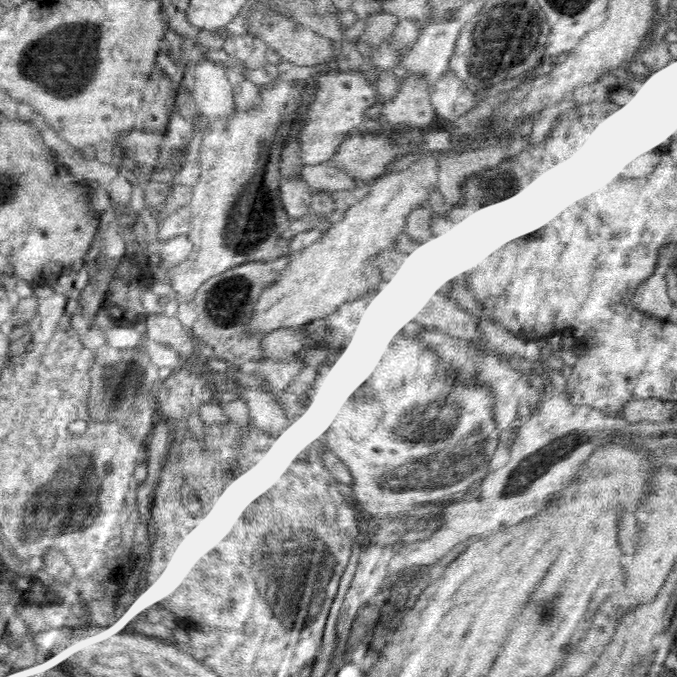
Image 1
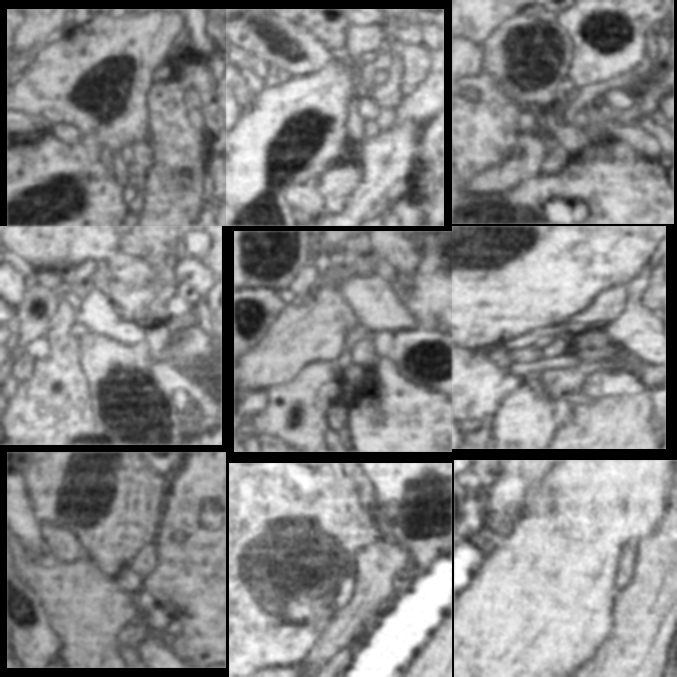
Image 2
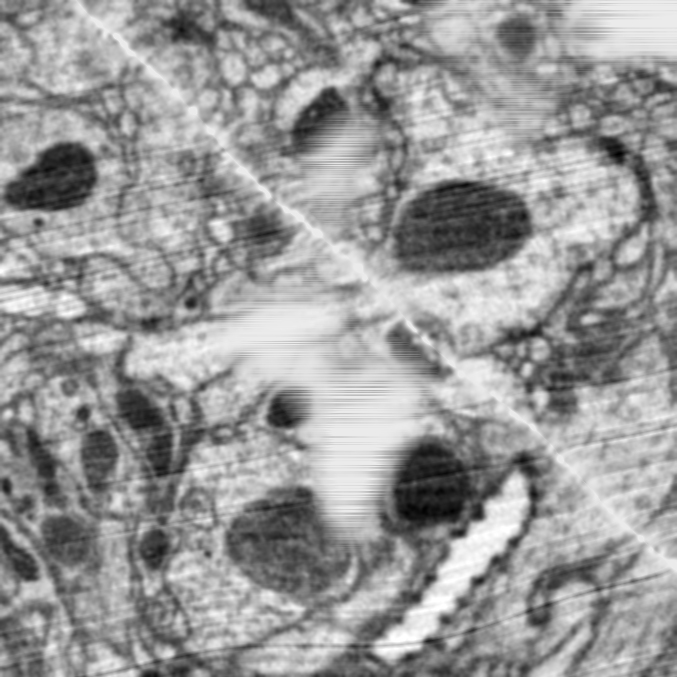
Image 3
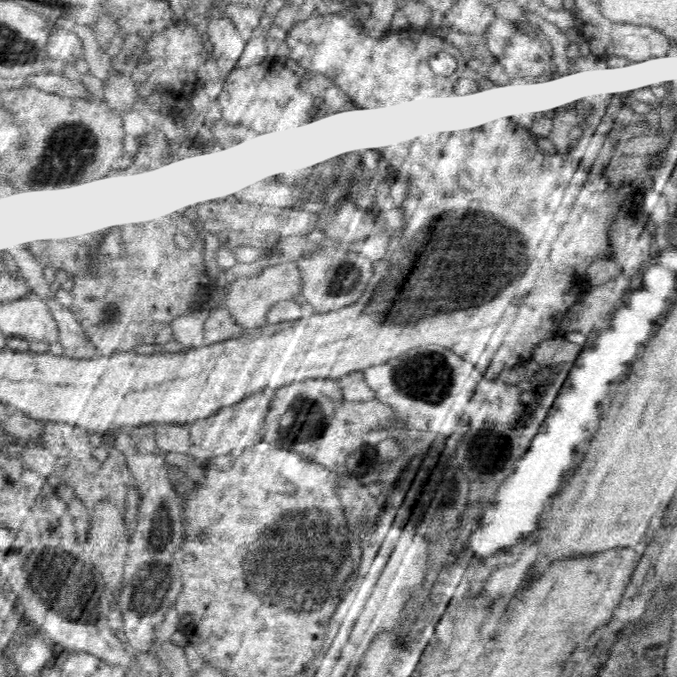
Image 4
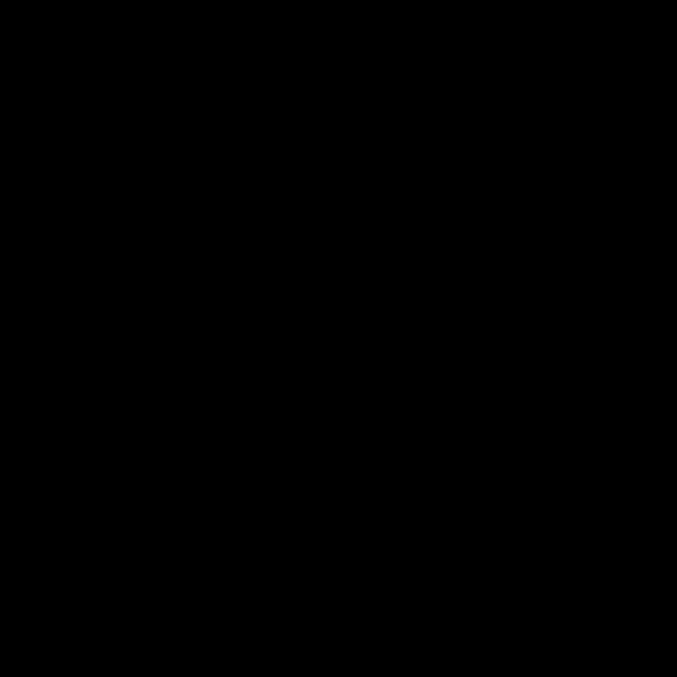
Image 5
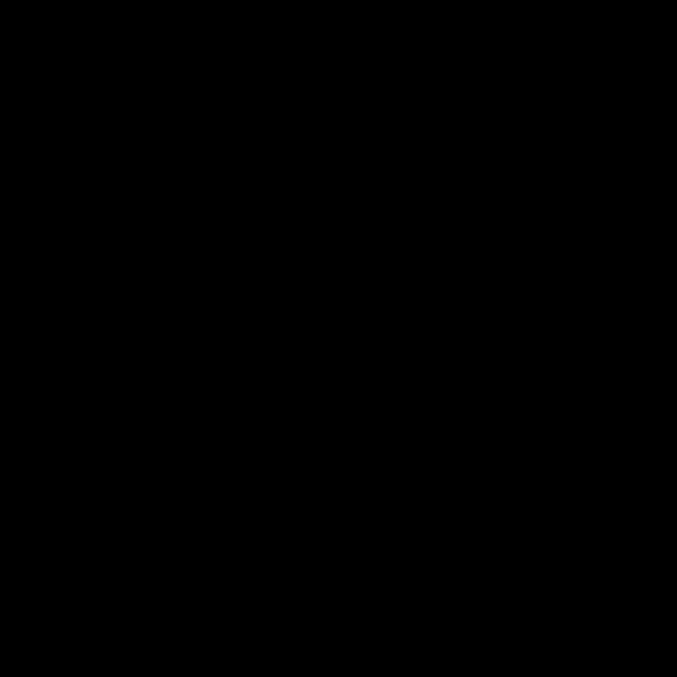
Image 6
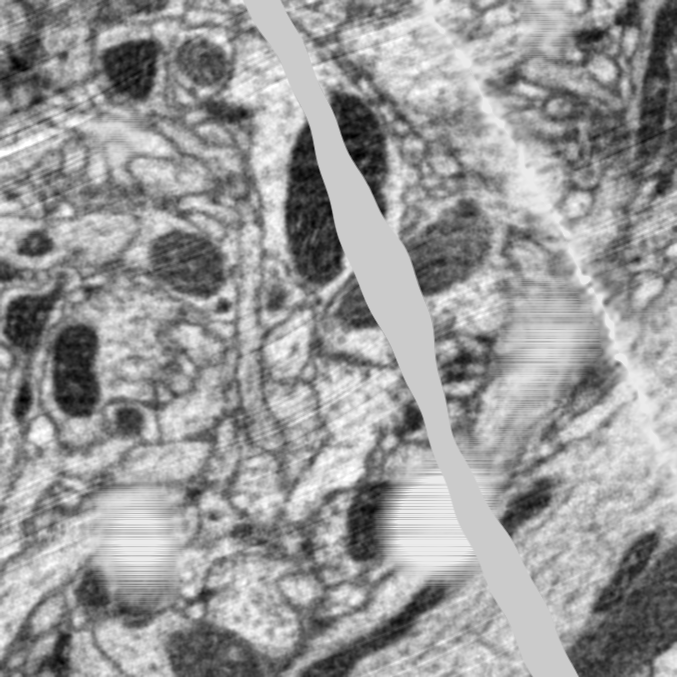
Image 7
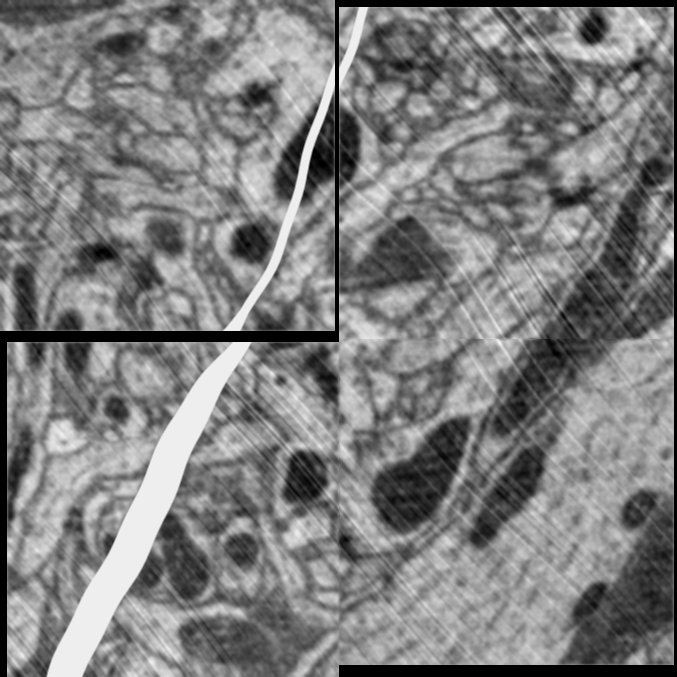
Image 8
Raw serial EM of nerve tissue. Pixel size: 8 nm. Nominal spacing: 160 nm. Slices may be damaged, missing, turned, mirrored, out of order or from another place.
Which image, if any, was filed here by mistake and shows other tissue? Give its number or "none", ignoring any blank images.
none

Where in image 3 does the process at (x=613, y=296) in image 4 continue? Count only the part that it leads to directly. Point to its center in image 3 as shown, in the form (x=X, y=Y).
(x=625, y=291)

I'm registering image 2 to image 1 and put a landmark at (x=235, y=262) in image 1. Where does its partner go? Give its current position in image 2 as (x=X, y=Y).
(x=256, y=284)

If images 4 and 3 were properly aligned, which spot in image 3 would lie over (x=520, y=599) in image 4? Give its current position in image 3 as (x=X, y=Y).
(x=526, y=589)

